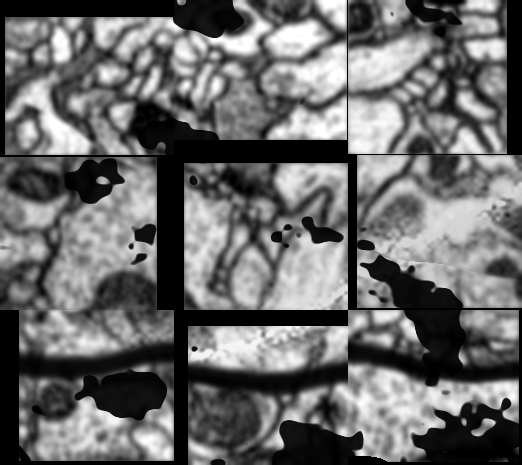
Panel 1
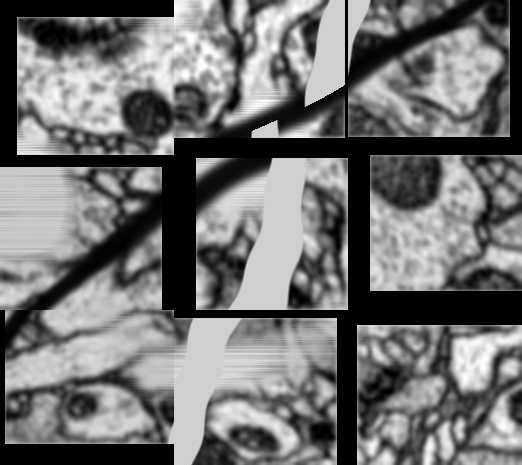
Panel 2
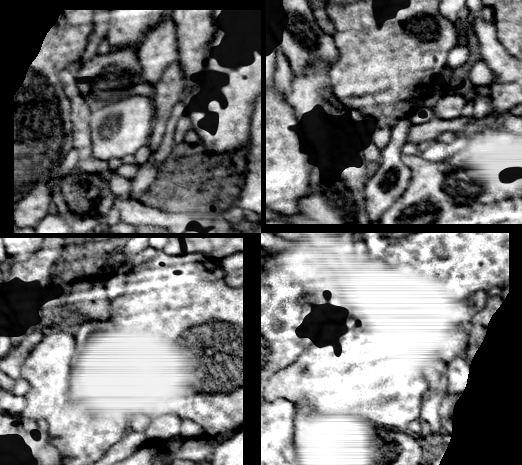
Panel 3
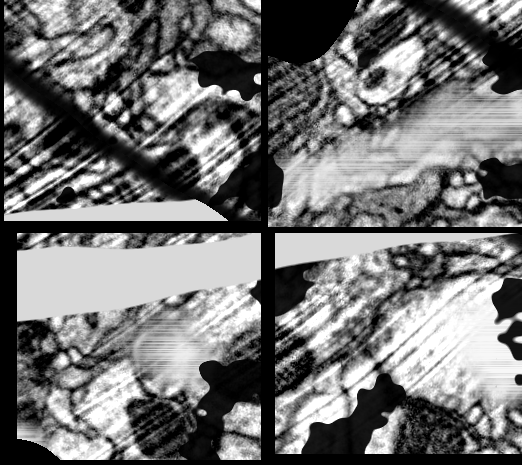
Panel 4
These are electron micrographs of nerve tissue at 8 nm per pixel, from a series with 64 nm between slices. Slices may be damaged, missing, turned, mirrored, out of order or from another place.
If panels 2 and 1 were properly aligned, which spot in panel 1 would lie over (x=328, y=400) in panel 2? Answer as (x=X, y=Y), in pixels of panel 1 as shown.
(x=176, y=66)

